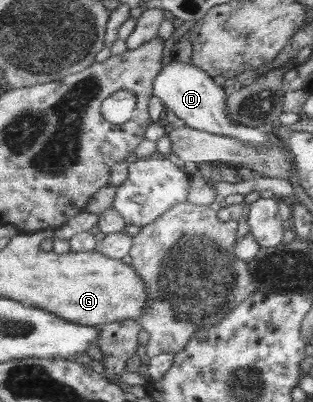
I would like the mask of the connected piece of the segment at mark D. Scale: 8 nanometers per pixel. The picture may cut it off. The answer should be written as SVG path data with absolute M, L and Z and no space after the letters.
M168 61L158 71L152 85L153 97L156 97L167 111L171 111L186 126L216 135L236 138L240 142L252 144L252 146L260 146L260 144L264 144L264 142L268 142L272 138L272 136L260 133L254 127L246 127L246 125L231 121L224 112L225 95L222 87L218 87L206 72L188 62Z

